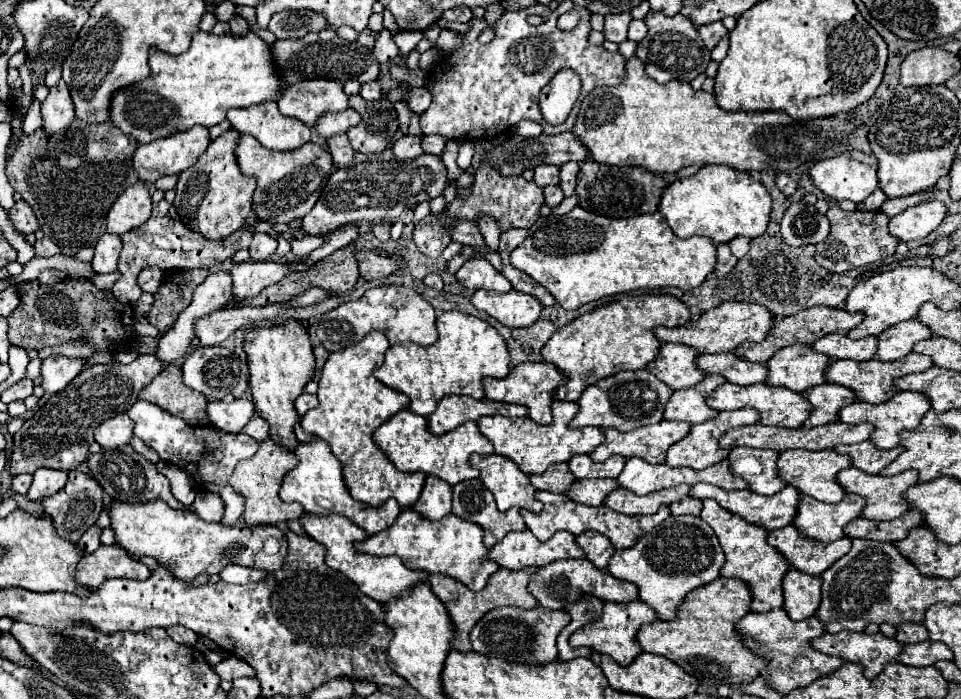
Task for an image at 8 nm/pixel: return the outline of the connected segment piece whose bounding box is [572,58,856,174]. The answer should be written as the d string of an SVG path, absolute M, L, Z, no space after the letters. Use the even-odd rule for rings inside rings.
M630 58L626 62L626 76L620 84L596 88L582 100L572 132L586 146L588 160L598 164L638 166L654 174L676 174L690 164L724 164L740 172L758 170L774 174L794 170L804 162L816 162L830 148L840 152L852 150L850 134L856 126L848 122L848 116L850 114L840 114L834 118L796 122L784 112L726 112L718 108L712 94L706 94L704 90L694 92L686 82L672 80L668 84L658 84L644 72L644 66L640 66L636 58Z

